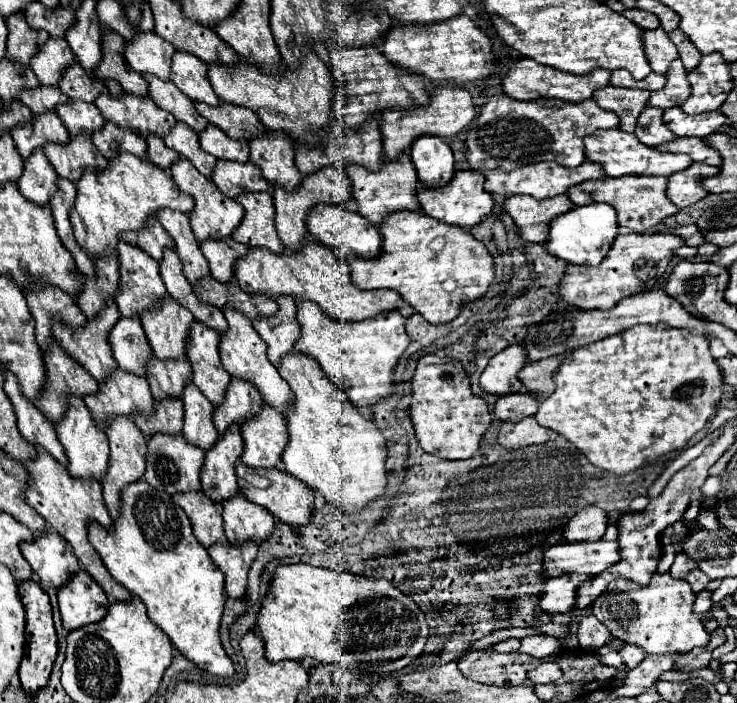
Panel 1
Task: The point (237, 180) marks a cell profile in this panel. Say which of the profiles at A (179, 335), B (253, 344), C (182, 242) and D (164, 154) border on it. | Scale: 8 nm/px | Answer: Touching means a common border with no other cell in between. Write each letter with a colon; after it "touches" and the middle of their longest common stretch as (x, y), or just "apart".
A: apart
B: apart
C: apart
D: apart

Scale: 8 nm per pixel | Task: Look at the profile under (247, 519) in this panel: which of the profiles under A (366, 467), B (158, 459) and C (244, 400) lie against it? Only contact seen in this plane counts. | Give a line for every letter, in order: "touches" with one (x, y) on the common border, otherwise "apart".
A: apart
B: apart
C: apart

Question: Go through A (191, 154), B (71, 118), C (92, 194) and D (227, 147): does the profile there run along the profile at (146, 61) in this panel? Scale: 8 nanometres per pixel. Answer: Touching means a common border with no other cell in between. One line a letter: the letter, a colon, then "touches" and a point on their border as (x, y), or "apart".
A: apart
B: apart
C: apart
D: apart

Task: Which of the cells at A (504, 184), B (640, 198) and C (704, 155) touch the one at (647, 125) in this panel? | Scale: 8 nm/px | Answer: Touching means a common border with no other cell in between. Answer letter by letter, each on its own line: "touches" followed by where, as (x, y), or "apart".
A: apart
B: apart
C: touches (665, 142)

